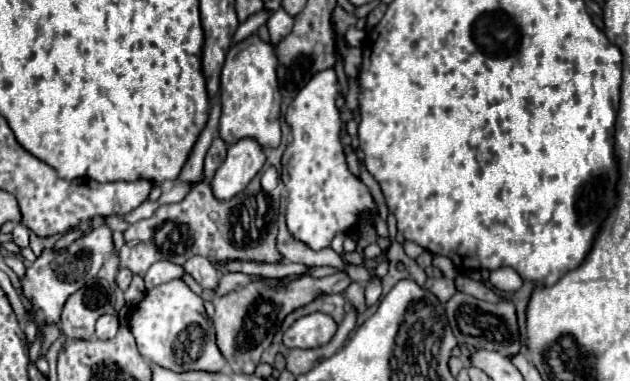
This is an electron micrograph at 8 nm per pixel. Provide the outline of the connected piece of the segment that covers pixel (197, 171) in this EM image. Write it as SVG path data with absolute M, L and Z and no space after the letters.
M217 102L217 104L211 106L209 120L207 120L203 132L199 134L199 138L197 138L197 142L195 142L195 146L193 146L187 162L185 162L185 166L181 168L179 180L197 182L197 180L203 178L203 158L205 158L205 154L207 154L207 150L209 150L209 146L211 146L211 142L213 142L213 138L217 134L220 116L221 107Z

